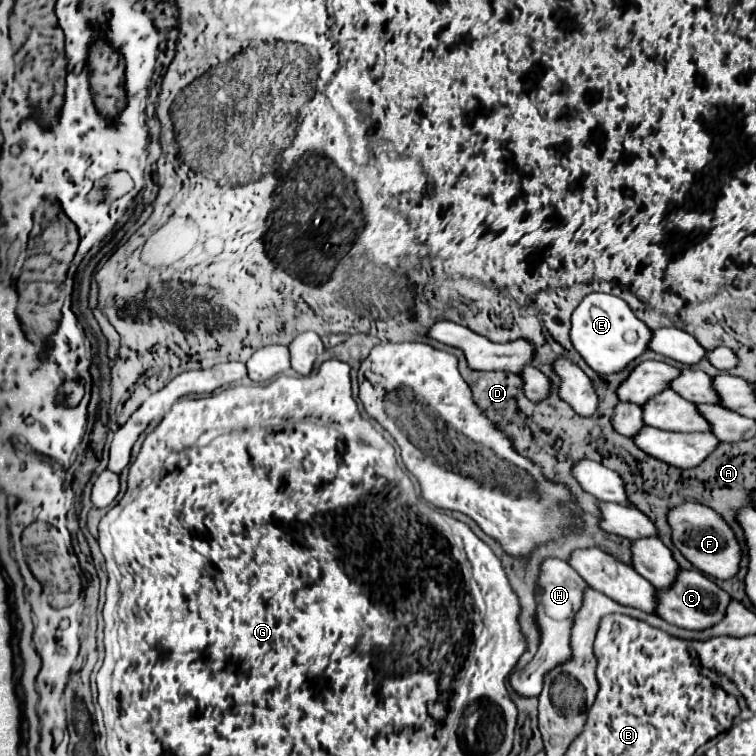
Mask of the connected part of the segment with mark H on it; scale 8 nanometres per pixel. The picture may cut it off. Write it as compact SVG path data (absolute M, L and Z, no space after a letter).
M547 557L539 567L537 587L539 589L537 589L537 597L535 597L535 605L537 605L535 621L537 621L537 627L541 633L541 641L539 641L535 657L523 669L515 669L509 677L513 691L517 691L521 697L537 697L543 687L543 675L547 671L551 671L553 667L571 659L569 635L571 635L573 615L581 607L581 597L583 597L583 591L587 589L587 583L565 561Z

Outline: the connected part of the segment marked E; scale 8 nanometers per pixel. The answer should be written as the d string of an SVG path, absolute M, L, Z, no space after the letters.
M591 293L573 311L569 337L575 351L585 359L585 363L593 371L607 375L621 371L629 361L647 351L651 329L635 317L635 313L623 299L607 293Z

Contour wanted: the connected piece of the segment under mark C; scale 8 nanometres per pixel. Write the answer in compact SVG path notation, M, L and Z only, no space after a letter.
M681 569L679 577L675 577L675 585L671 585L671 589L655 591L655 597L659 597L659 617L661 619L677 627L697 629L697 631L719 623L731 601L731 597L723 589L719 589L711 579L707 579L695 569Z

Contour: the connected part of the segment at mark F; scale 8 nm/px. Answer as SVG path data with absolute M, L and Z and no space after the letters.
M683 503L667 513L667 523L671 527L671 541L683 553L687 561L699 571L715 579L731 579L739 571L741 547L731 531L731 527L709 507L701 503Z

